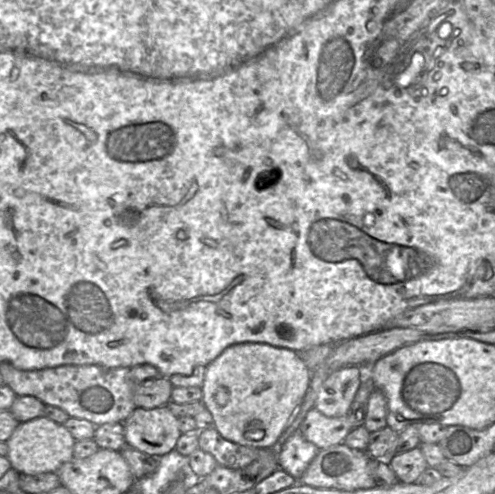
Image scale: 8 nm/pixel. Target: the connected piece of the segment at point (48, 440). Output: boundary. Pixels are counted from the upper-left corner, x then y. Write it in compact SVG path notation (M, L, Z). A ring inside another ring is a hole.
M40 416L21 422L6 441L8 446L7 458L13 469L20 474L35 475L45 472L56 472L61 465L74 458L75 439L68 429L59 423Z

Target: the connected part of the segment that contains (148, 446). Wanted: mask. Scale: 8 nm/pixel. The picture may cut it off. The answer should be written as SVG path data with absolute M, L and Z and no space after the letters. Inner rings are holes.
M167 405L138 408L123 422L128 446L149 455L162 456L172 451L182 432Z

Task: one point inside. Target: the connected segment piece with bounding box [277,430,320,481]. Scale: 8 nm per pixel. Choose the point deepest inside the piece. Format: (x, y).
(295, 453)

